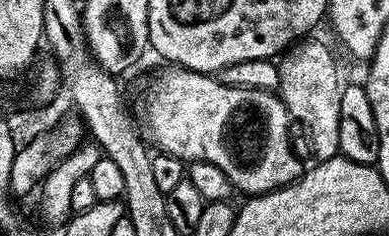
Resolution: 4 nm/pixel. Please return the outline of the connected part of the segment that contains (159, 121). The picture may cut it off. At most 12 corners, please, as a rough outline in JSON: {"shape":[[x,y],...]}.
{"shape":[[167,67],[141,125],[243,195],[299,177],[278,92]]}

